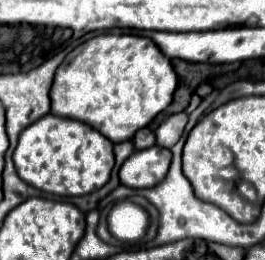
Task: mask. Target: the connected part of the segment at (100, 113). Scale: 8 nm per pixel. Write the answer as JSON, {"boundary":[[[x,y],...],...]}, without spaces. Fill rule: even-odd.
{"boundary":[[[99,34],[71,50],[57,68],[51,88],[51,114],[81,120],[111,142],[125,142],[163,112],[177,88],[171,60],[151,42],[135,34]]]}

